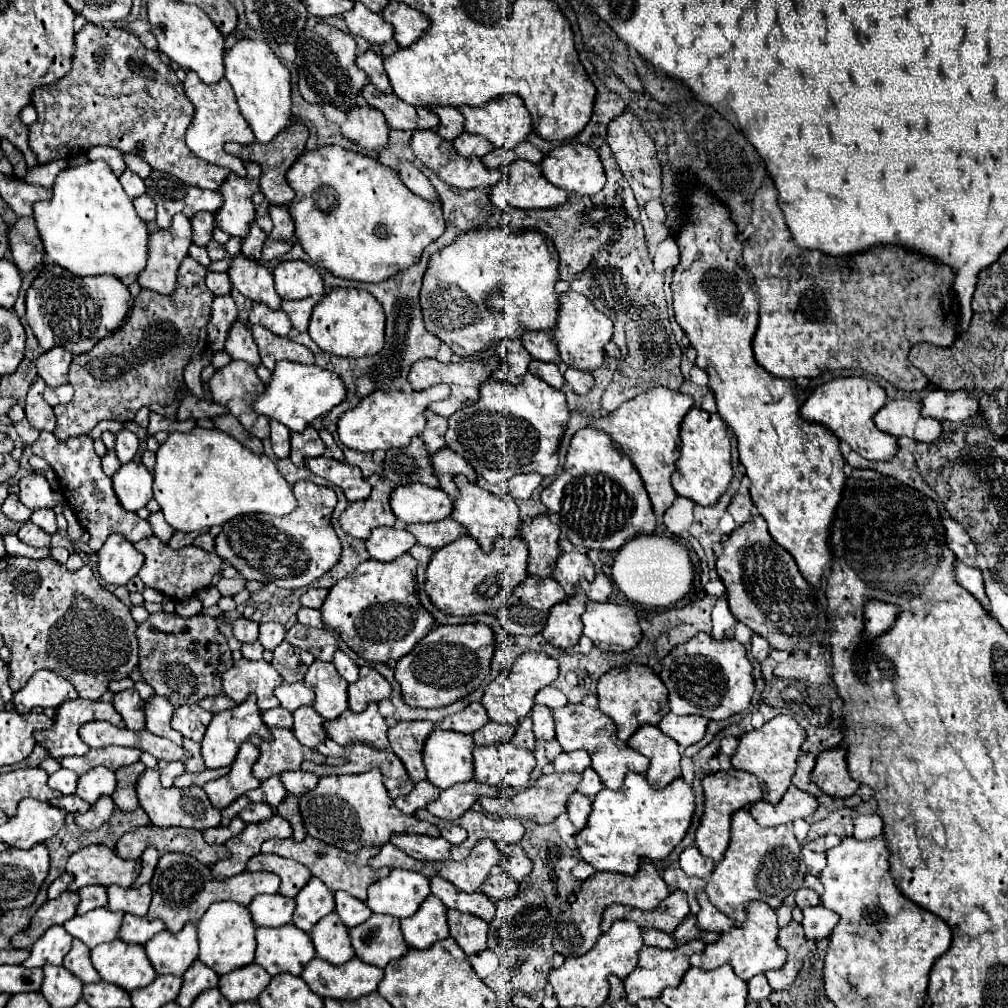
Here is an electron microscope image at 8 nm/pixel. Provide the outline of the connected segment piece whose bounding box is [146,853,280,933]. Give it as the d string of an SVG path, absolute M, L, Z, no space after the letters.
M164 853L156 865L154 877L152 877L152 905L148 909L148 919L162 919L166 923L166 929L176 933L186 923L198 923L200 917L206 913L206 909L214 901L236 901L240 905L250 905L254 895L258 893L276 893L280 885L280 879L268 871L244 871L230 879L214 879L210 869L202 865L198 859L184 855L184 853Z

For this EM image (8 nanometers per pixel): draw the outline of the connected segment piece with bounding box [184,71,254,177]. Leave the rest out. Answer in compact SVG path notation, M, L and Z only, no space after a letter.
M188 71L186 79L184 79L184 91L186 97L194 103L194 119L186 131L186 145L200 157L206 159L212 165L220 165L220 167L228 167L230 171L234 171L236 175L244 177L246 169L242 159L228 155L222 151L224 143L228 141L236 141L236 143L252 143L254 141L254 133L250 129L250 125L246 123L246 119L242 117L236 99L234 99L234 91L230 87L230 83L222 77L218 83L206 85L198 79L198 75L194 71Z

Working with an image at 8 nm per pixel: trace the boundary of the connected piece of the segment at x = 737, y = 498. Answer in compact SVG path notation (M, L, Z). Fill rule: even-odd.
M736 493L728 505L728 513L734 517L734 521L738 525L750 521L750 507L752 507L752 501L748 495L740 495Z

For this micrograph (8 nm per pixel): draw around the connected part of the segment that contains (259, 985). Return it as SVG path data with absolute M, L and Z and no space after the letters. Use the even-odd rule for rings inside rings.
M250 963L248 967L238 967L228 975L220 977L218 989L230 1003L254 1001L270 983L268 971L264 971L258 963Z

